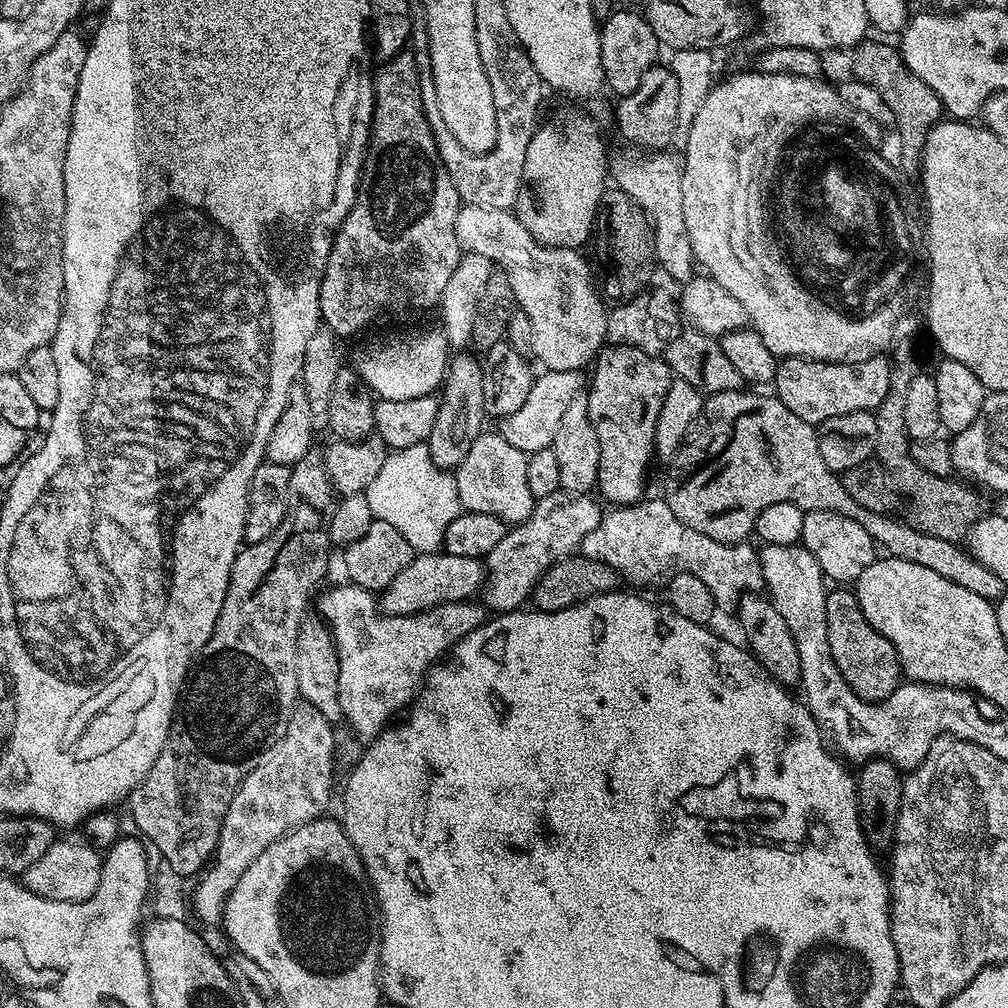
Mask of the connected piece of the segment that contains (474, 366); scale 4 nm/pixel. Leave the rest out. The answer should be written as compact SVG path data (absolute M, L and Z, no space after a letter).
M460 350L449 359L448 371L444 373L442 391L438 396L438 418L434 418L434 430L430 430L426 441L435 466L445 470L455 470L460 465L470 446L474 446L474 438L478 438L486 428L482 402L484 373L481 361L471 355L476 357L471 351Z

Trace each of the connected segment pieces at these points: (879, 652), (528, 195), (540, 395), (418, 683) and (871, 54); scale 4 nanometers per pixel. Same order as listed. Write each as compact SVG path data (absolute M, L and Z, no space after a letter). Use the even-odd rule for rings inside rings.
M836 586L826 595L826 638L830 642L830 654L850 690L863 700L884 700L902 683L900 659L896 647L886 639L862 614L855 591Z
M564 116L561 120L552 120L549 124L541 123L537 127L536 133L530 138L530 146L526 146L526 166L522 166L522 174L524 175L524 183L520 185L520 193L514 205L514 211L517 218L522 222L522 226L526 226L526 230L530 230L530 234L534 234L534 238L539 244L545 244L551 248L575 248L583 249L583 244L589 243L590 237L594 232L596 222L596 211L600 205L600 199L603 198L606 191L604 185L604 176L606 180L606 169L609 167L610 159L604 153L604 140L600 137L600 128L588 116Z
M544 370L541 373L541 376L539 373L533 379L526 402L522 402L522 406L514 410L514 414L503 417L498 425L500 436L506 438L510 446L515 446L517 450L522 450L525 454L552 447L556 423L562 418L566 406L570 406L575 396L581 395L586 388L586 376L583 371L554 370L549 372Z
M343 582L329 592L321 591L319 619L328 626L338 656L338 702L341 717L353 728L361 741L371 742L389 727L416 699L427 675L437 662L443 661L466 634L470 634L486 619L479 603L439 604L424 612L405 616L385 616L373 593L351 582Z
M870 41L858 44L851 53L853 77L873 87L885 99L886 106L894 114L894 132L895 135L898 134L902 166L912 174L917 173L922 162L925 138L944 114L941 100L930 90L930 86L926 86L920 78L910 73L899 51L893 45L891 47L882 42Z

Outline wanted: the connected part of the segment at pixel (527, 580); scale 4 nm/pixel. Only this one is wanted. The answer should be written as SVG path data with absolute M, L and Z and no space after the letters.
M563 490L556 491L548 497L537 499L530 518L509 527L502 542L498 542L498 546L494 546L494 550L490 550L486 558L486 583L482 589L482 597L484 596L485 600L483 603L489 609L493 608L491 610L493 613L515 612L523 609L529 603L534 586L542 578L542 574L550 570L550 566L554 566L560 560L568 559L579 549L582 538L586 538L586 534L590 534L590 530L598 526L602 515L602 508L599 508L592 499L591 495L575 496Z

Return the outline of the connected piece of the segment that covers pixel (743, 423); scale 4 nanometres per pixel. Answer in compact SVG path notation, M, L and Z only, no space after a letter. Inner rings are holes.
M752 390L723 391L705 397L702 420L704 436L708 444L718 451L713 454L709 464L701 466L697 472L689 476L668 476L664 480L662 499L674 510L674 518L681 520L690 530L698 530L706 538L714 538L714 542L723 544L742 544L753 535L756 519L766 506L774 506L777 502L790 502L796 504L804 512L833 512L842 518L850 518L870 534L870 538L881 549L884 548L889 557L902 562L914 562L914 566L926 566L926 570L934 570L934 574L942 574L942 578L950 578L950 582L958 582L965 590L978 594L978 598L986 598L999 602L1006 595L1006 586L994 570L982 566L973 556L961 547L955 540L934 538L934 534L922 534L922 530L913 528L903 519L895 520L895 515L887 512L866 510L866 506L858 506L850 493L846 491L843 479L832 472L822 462L822 450L818 450L816 428L802 422L798 414L793 414L780 399L773 395L762 396L748 392ZM765 440L768 443L768 472L764 469L764 456L760 452L752 453L748 448L756 448Z

